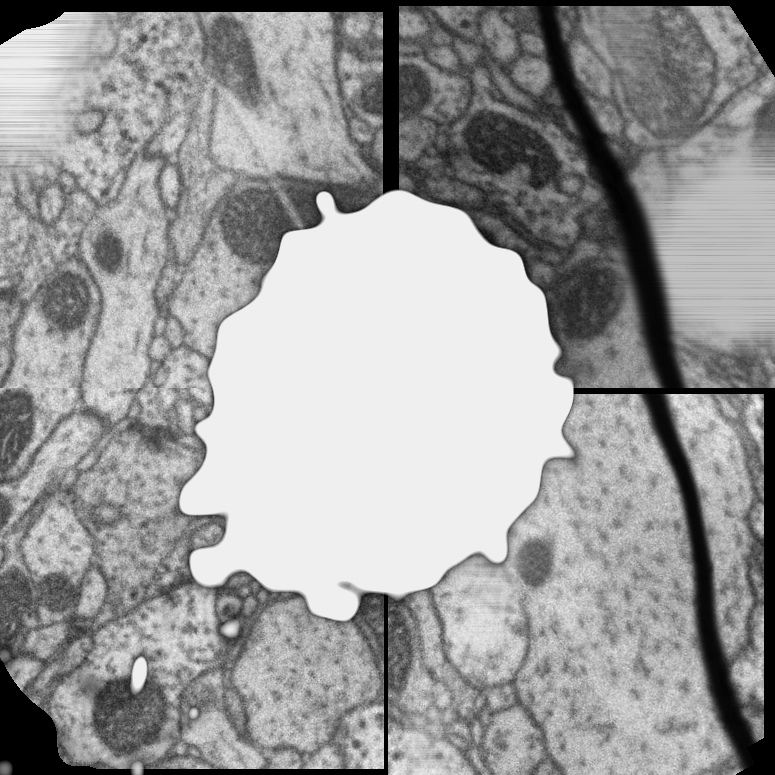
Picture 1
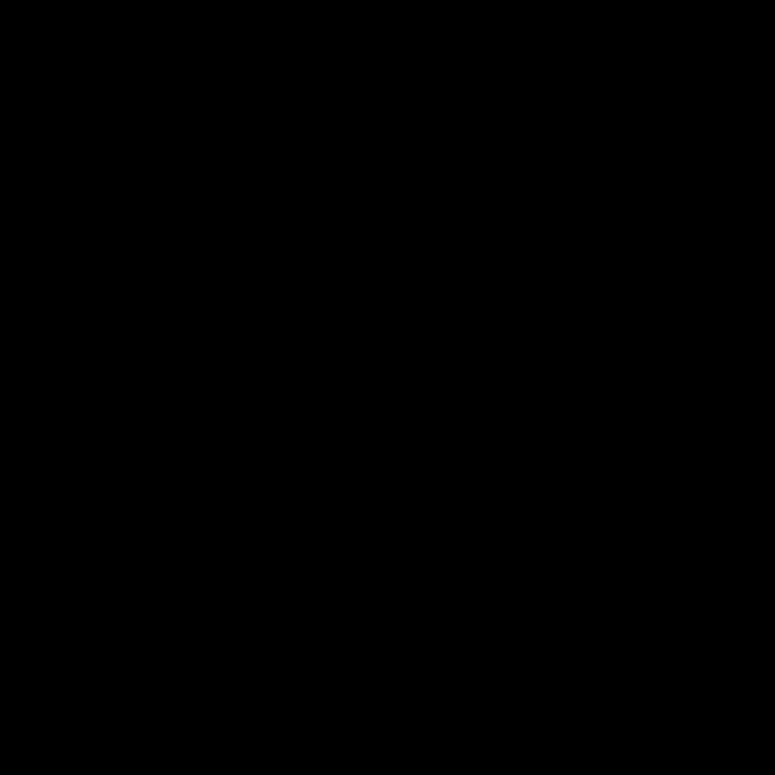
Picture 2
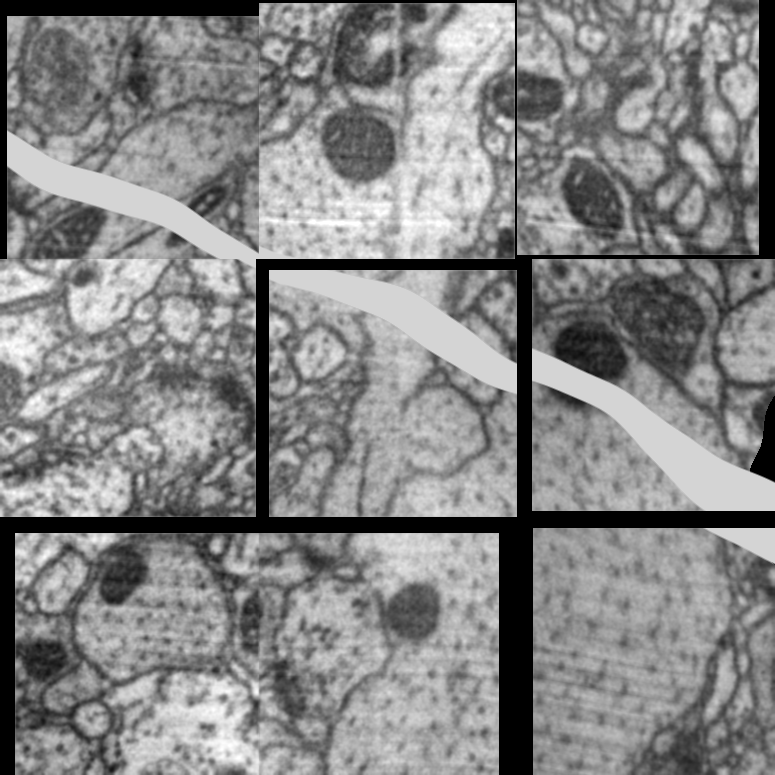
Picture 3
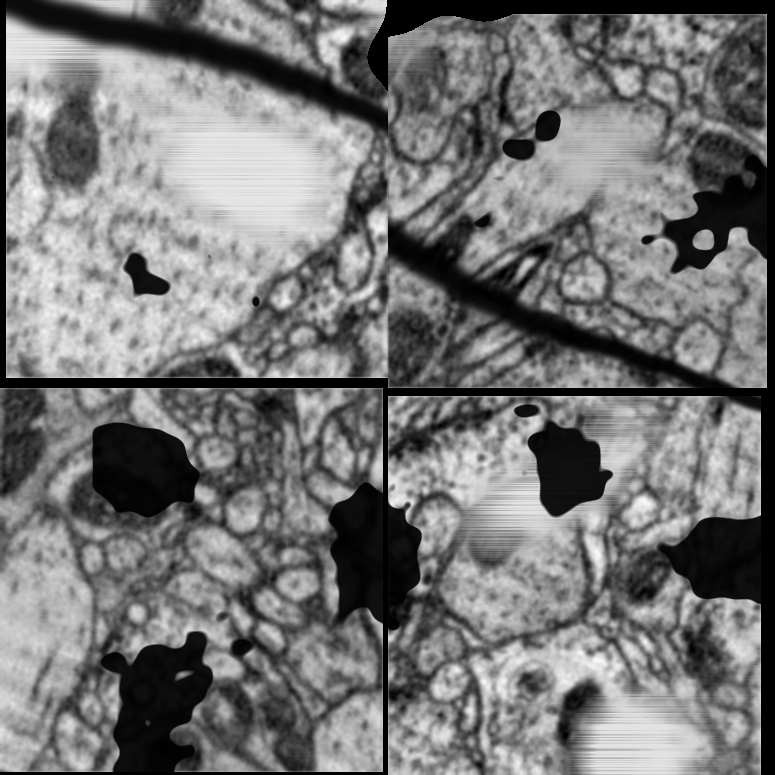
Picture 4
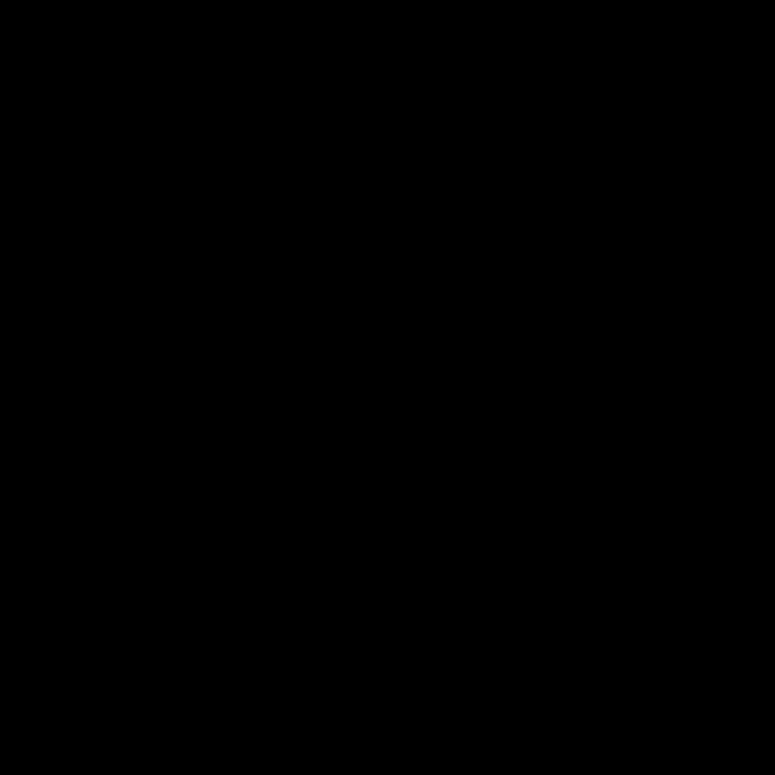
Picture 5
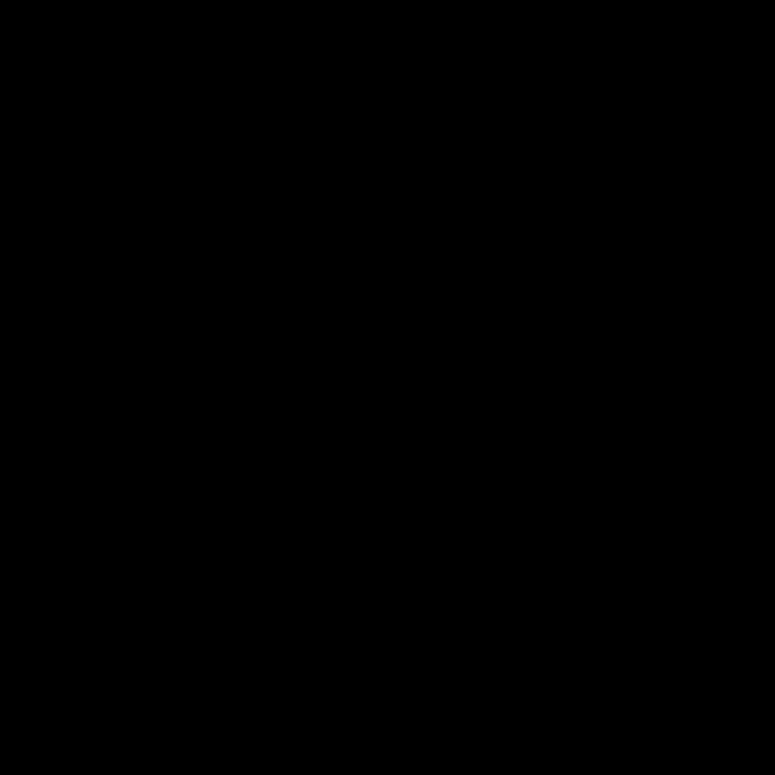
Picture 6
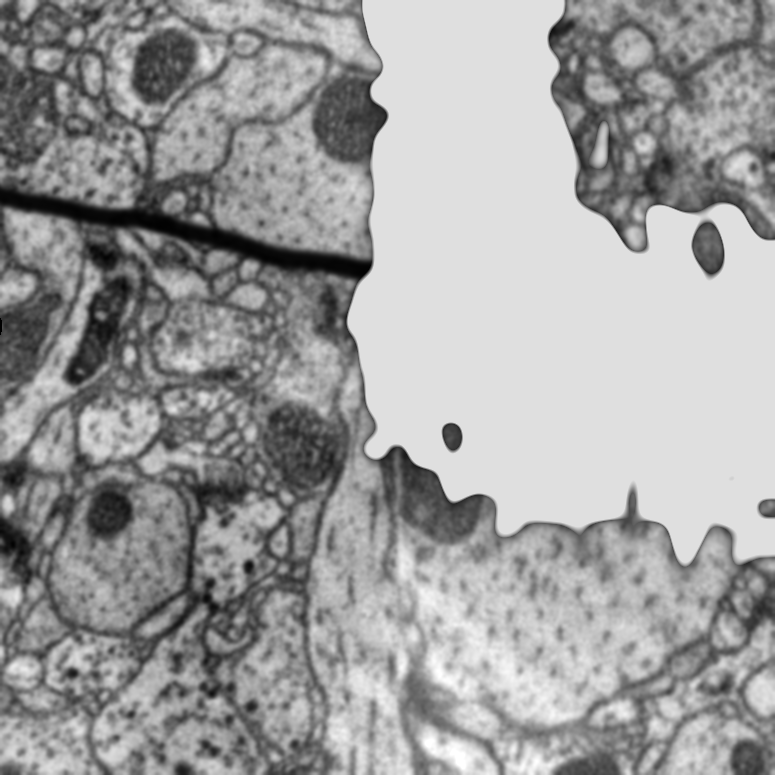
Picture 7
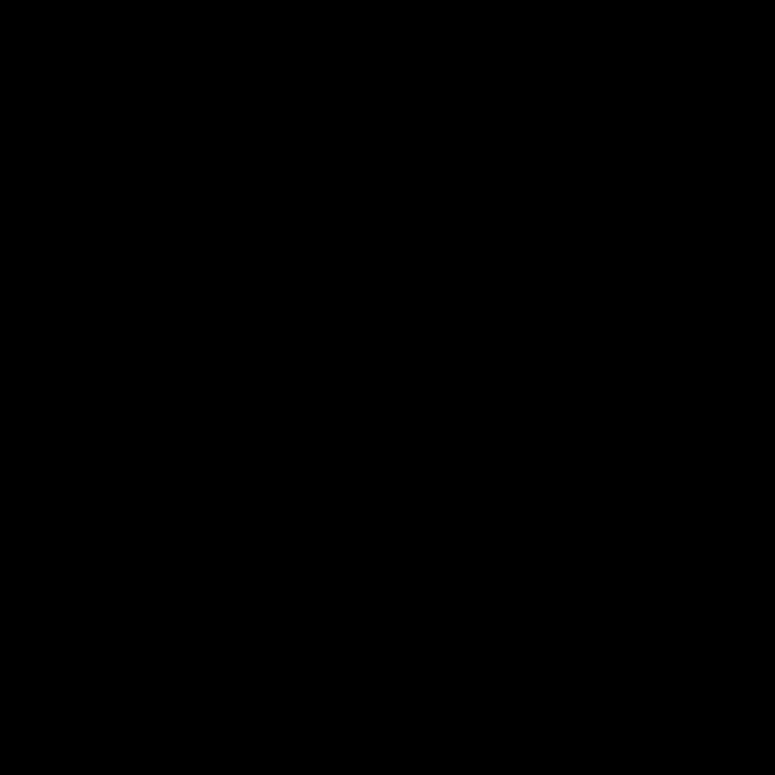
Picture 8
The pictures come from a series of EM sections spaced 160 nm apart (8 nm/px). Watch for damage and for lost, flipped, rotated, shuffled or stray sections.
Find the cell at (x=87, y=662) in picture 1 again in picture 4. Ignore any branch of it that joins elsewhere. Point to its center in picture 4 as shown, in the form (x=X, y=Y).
(x=468, y=460)

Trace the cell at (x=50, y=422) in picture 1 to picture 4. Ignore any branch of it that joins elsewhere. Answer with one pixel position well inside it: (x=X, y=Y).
(x=538, y=181)

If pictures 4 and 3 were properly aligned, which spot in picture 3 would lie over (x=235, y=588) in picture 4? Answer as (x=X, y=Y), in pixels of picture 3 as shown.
(x=623, y=173)

